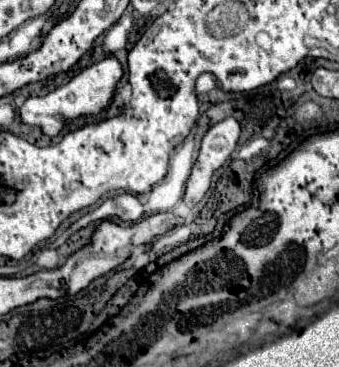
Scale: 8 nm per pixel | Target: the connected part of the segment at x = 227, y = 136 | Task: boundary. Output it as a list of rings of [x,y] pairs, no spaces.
[[[227,117],[221,123],[213,125],[203,137],[199,157],[187,181],[185,203],[189,207],[195,207],[205,197],[213,171],[217,171],[227,161],[227,157],[233,153],[237,139],[239,139],[239,131],[241,131],[239,123],[233,117]]]

